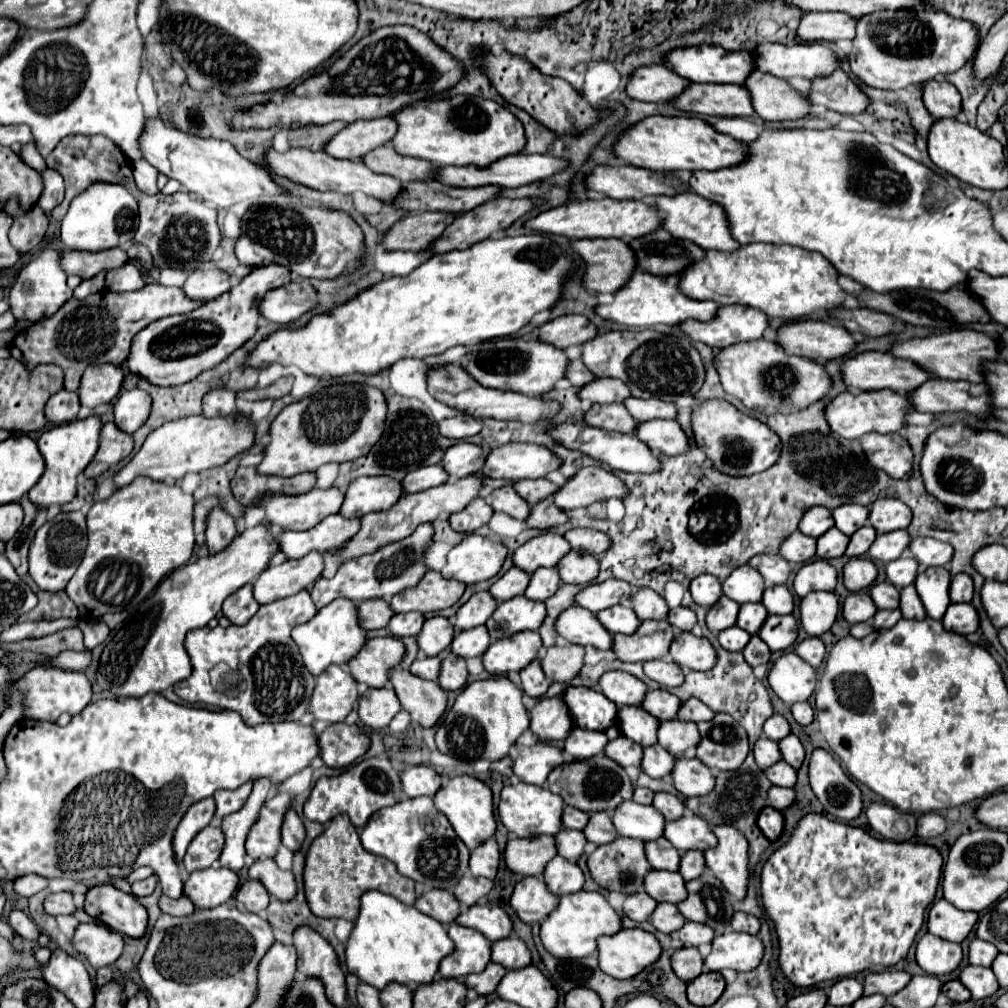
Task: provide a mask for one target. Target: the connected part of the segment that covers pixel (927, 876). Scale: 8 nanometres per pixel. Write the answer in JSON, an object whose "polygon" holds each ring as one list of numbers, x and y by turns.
{"polygon":[[808,813,804,815,792,829,790,839,780,845,764,863,762,873,760,873,760,893,762,893,762,905,766,915,770,917,770,921,774,923,774,931,778,935,778,947,780,947,780,955,778,955,778,967,784,973,784,977,794,985,794,987,812,987,816,983,822,981,832,981,838,977,850,977,854,973,862,973,862,971,872,971,874,967,890,967,896,965,900,959,906,957,910,945,916,939,916,933,920,931,922,923,924,923,924,913,926,907,934,901,936,897,936,889,938,889,938,881,940,881,940,871,942,871,942,855,938,853,936,847,932,845,922,845,922,843,894,843,894,841,886,841,886,839,876,839,870,833,866,833,860,827,850,827,838,821,830,821,826,815,822,813]]}

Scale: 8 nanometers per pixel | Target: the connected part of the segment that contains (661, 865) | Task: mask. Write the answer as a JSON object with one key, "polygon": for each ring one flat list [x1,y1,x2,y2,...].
{"polygon":[[664,837,656,841,644,841,644,853,654,869,668,869,668,871,678,869,680,851,676,851,672,843,668,843]]}

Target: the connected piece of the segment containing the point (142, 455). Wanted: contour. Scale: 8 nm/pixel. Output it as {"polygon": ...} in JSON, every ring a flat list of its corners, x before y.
{"polygon":[[204,415,184,417,178,421,164,423,156,431,152,431,142,449,132,457,128,465,124,465,112,479,116,489,130,485,138,475,146,475,154,481,178,481,190,471,204,471,218,465,224,465,230,457,248,451,254,443,254,427,246,417,216,417,206,419]]}

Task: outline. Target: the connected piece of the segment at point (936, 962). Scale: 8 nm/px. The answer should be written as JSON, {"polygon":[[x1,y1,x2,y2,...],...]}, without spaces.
{"polygon":[[926,933,916,945,916,961,930,975,946,975,960,965,962,947]]}

